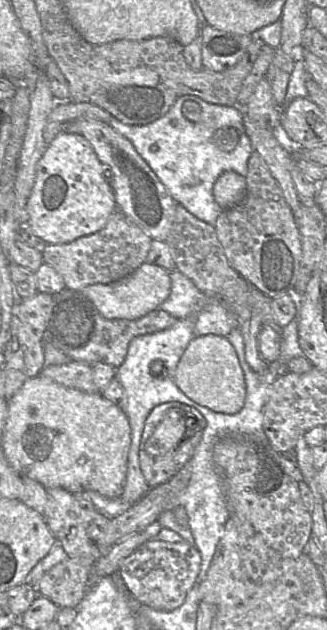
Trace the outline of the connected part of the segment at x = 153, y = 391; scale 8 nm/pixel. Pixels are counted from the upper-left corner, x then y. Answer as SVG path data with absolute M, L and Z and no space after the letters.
M195 318L177 319L169 328L159 332L136 336L130 343L124 362L117 368L116 378L124 389L120 406L126 414L131 428L131 443L127 459L127 473L121 499L133 505L142 499L151 487L146 482L139 464L139 451L145 420L150 411L158 404L178 401L196 409L204 416L202 405L184 397L174 387L177 365L186 347L193 337Z

